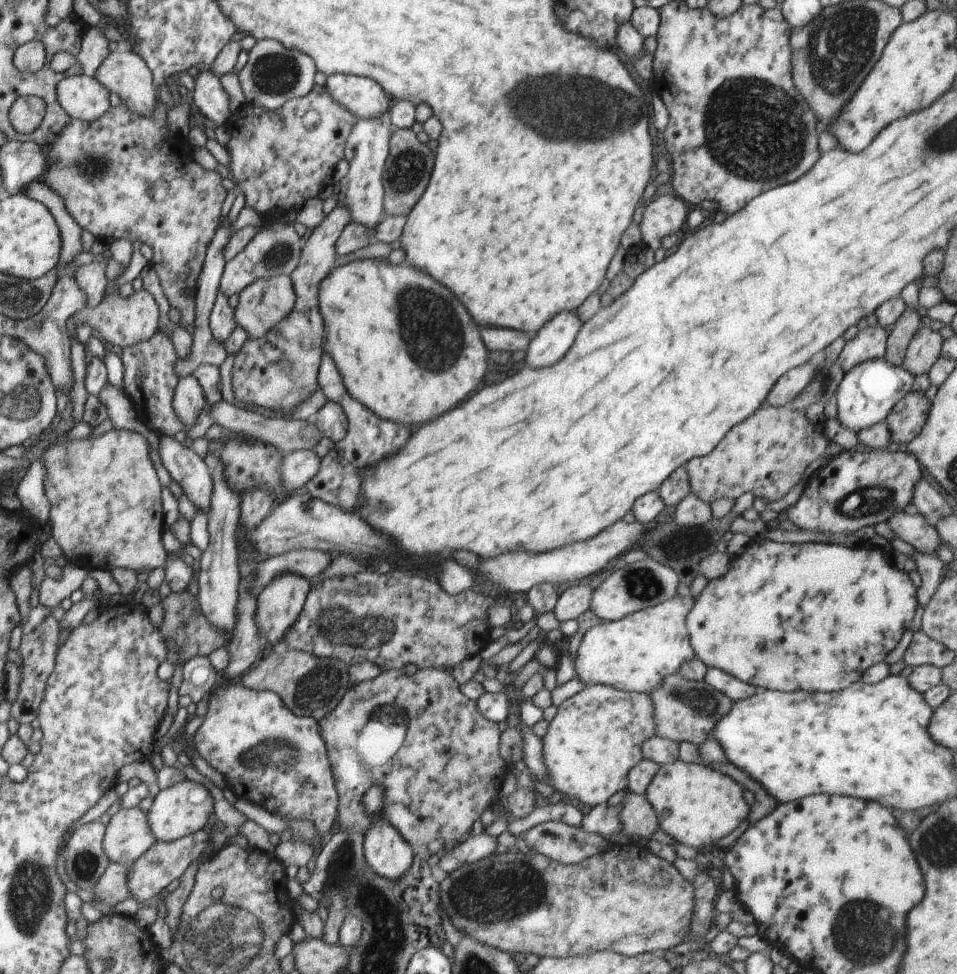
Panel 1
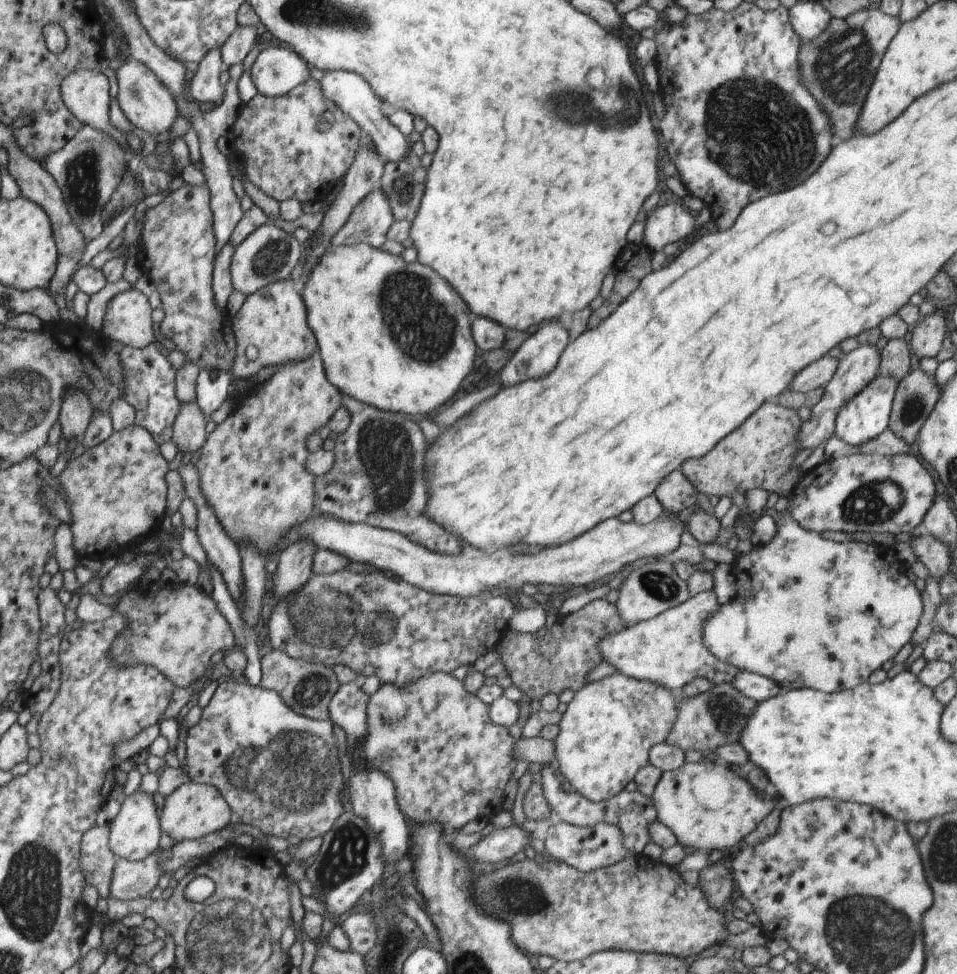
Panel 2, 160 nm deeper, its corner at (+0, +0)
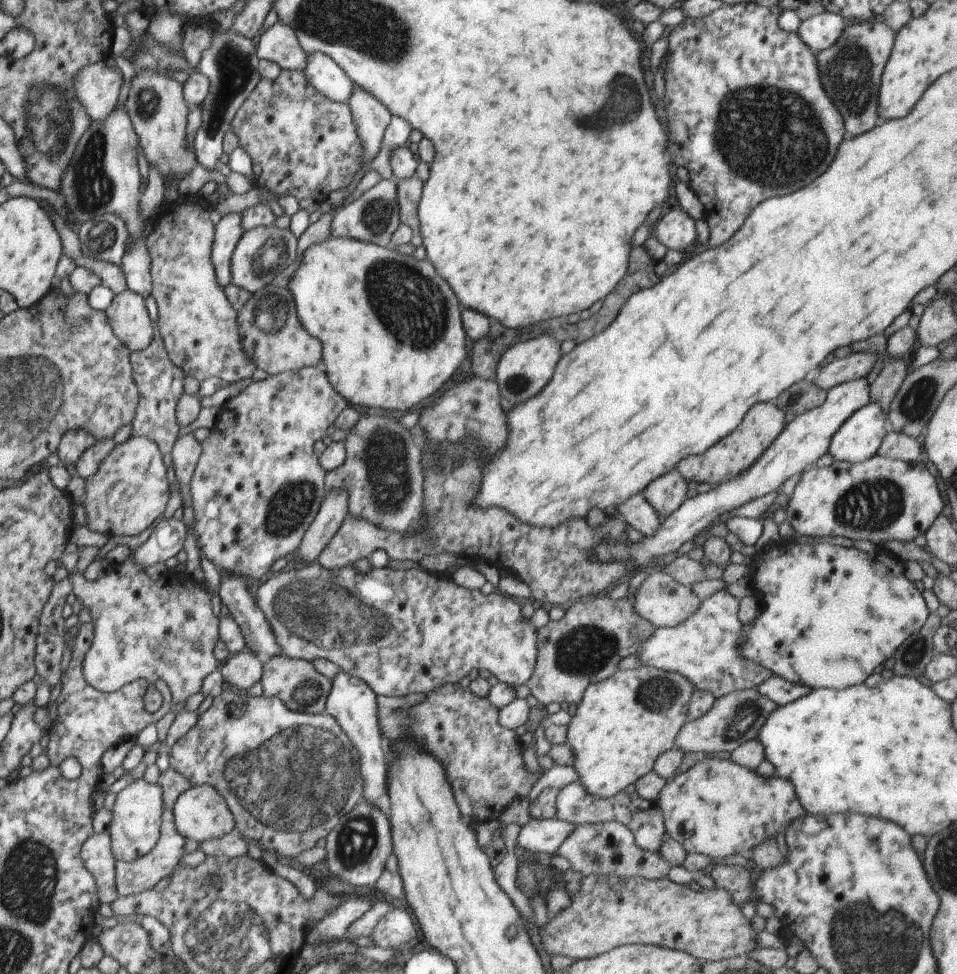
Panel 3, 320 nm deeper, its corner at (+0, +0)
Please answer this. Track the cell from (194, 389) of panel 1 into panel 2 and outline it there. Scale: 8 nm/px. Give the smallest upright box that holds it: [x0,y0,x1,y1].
[172,402,206,454]

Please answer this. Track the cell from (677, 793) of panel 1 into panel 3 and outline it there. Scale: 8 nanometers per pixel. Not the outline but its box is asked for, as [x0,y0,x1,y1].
[657,758,807,859]

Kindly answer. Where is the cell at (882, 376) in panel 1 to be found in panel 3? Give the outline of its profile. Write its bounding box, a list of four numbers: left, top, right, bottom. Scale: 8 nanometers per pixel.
[829,402,888,462]

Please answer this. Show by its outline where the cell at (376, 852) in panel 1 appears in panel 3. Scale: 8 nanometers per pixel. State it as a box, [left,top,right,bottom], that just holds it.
[325,672,388,808]

